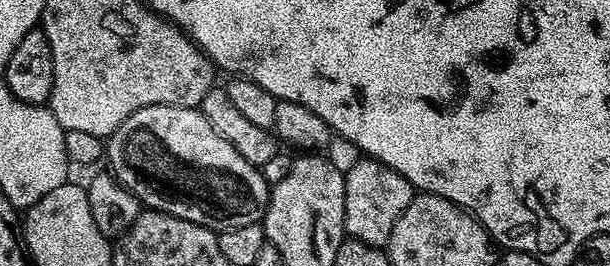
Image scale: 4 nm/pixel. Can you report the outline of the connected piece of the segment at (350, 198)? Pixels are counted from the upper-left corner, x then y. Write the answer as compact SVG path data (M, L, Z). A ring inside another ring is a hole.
M359 157L358 162L346 173L344 192L344 231L353 241L369 246L385 247L390 233L400 220L404 208L415 196L414 186L407 178L392 168L377 162L375 158Z

